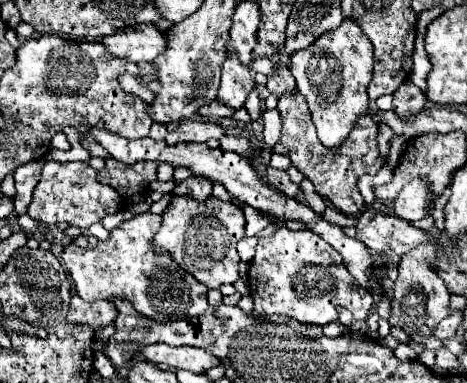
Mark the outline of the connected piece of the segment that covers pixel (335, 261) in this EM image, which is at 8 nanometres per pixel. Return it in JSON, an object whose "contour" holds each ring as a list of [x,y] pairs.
{"contour":[[[285,225],[277,229],[277,233],[259,239],[257,253],[249,263],[249,289],[251,297],[255,299],[255,313],[257,315],[287,315],[301,323],[315,323],[325,325],[329,321],[337,319],[335,307],[341,305],[353,313],[353,319],[367,319],[371,307],[373,307],[373,295],[367,289],[361,289],[355,279],[349,275],[343,259],[339,253],[323,241],[319,235],[311,231],[289,231]]]}

